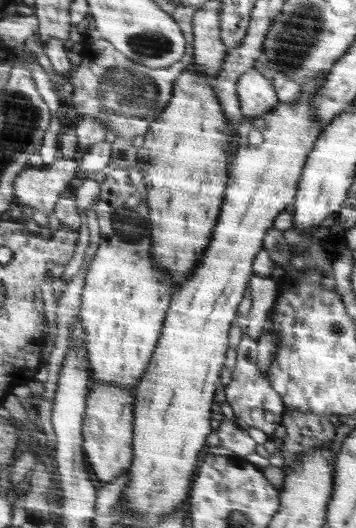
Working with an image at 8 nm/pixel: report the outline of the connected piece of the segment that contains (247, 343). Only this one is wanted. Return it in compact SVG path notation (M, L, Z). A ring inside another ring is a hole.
M242 332L240 344L236 347L236 367L232 379L224 387L226 400L234 411L234 417L243 419L250 427L261 429L266 434L273 435L275 429L282 423L284 417L284 401L277 391L272 388L269 378L262 376L257 369L258 343Z

